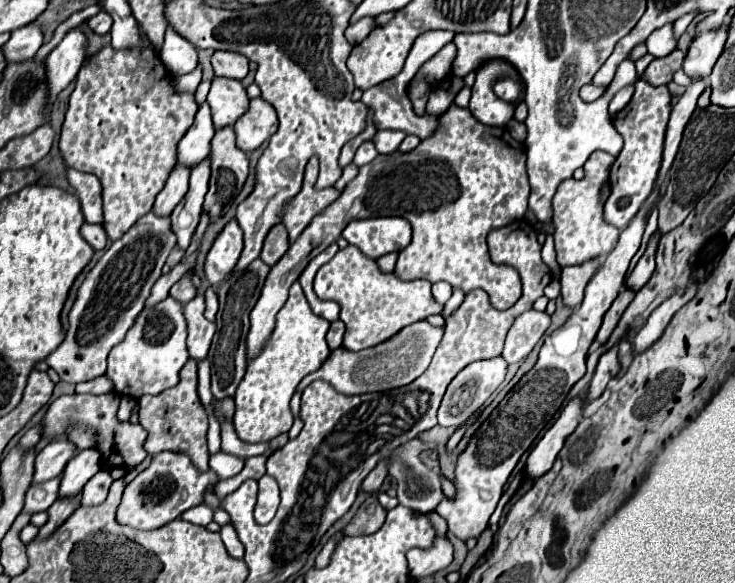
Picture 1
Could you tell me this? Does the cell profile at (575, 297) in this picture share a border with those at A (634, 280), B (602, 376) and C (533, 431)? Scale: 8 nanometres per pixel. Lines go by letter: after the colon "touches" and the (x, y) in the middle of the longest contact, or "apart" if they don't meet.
A: apart
B: apart
C: touches (586, 284)

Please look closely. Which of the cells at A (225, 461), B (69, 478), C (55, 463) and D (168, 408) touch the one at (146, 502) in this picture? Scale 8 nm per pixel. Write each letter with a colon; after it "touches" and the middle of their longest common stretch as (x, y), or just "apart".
A: touches (214, 473)
B: apart
C: apart
D: touches (186, 455)

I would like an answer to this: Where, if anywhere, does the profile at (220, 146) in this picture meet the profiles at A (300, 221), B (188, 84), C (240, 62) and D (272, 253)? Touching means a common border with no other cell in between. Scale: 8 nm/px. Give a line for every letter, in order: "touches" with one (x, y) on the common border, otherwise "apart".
A: apart
B: apart
C: apart
D: apart

